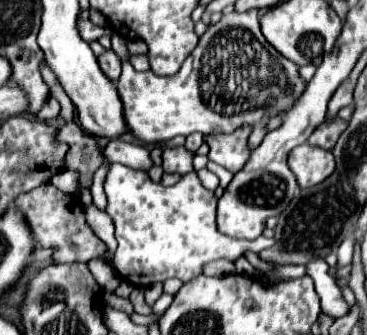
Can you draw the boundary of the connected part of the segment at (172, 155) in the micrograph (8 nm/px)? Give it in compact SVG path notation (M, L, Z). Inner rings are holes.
M161 145L163 149L163 169L167 173L189 173L193 171L193 165L191 165L191 159L189 159L189 151L185 147L165 147Z

